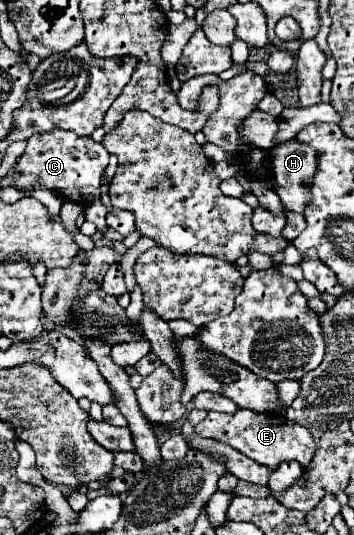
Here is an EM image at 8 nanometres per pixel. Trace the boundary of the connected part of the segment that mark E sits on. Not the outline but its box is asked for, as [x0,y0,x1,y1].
[195,410,315,470]

